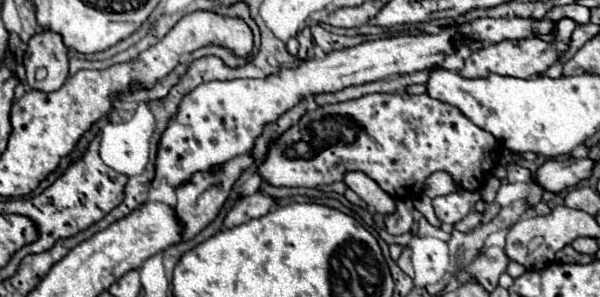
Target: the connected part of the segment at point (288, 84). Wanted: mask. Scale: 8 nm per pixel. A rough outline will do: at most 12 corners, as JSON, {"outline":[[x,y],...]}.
{"outline":[[479,18],[303,60],[183,96],[155,172],[179,188],[247,154],[309,96],[439,66],[453,38],[485,44],[551,20]]}

